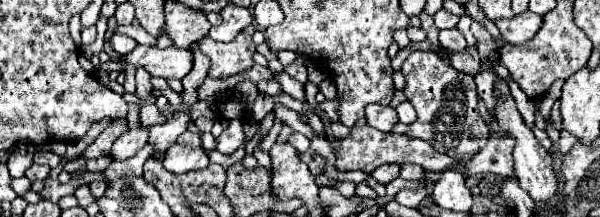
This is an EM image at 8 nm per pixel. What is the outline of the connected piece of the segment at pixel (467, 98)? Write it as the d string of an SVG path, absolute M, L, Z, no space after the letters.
M414 49L408 55L402 63L402 73L406 77L404 95L418 113L418 121L408 127L406 135L428 139L436 151L446 153L456 163L470 161L482 149L482 139L488 139L488 135L482 135L488 127L478 109L474 77L446 65L436 53L420 49Z

